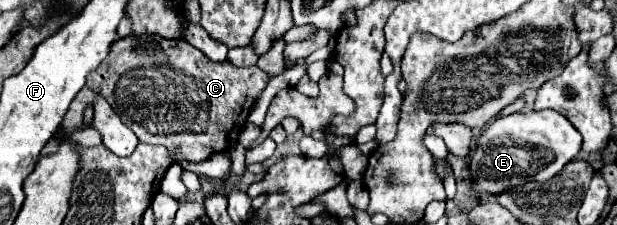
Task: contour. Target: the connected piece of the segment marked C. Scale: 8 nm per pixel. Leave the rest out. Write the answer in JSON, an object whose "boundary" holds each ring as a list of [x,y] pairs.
{"boundary":[[[124,37],[112,43],[108,59],[104,59],[104,63],[88,75],[86,85],[92,91],[98,91],[112,105],[116,115],[122,117],[122,123],[126,123],[142,143],[164,145],[172,153],[178,147],[188,161],[204,161],[218,151],[228,151],[236,143],[238,131],[242,131],[254,99],[264,91],[268,81],[270,77],[256,65],[234,67],[230,61],[212,63],[202,51],[184,41],[170,41],[162,37]]]}

